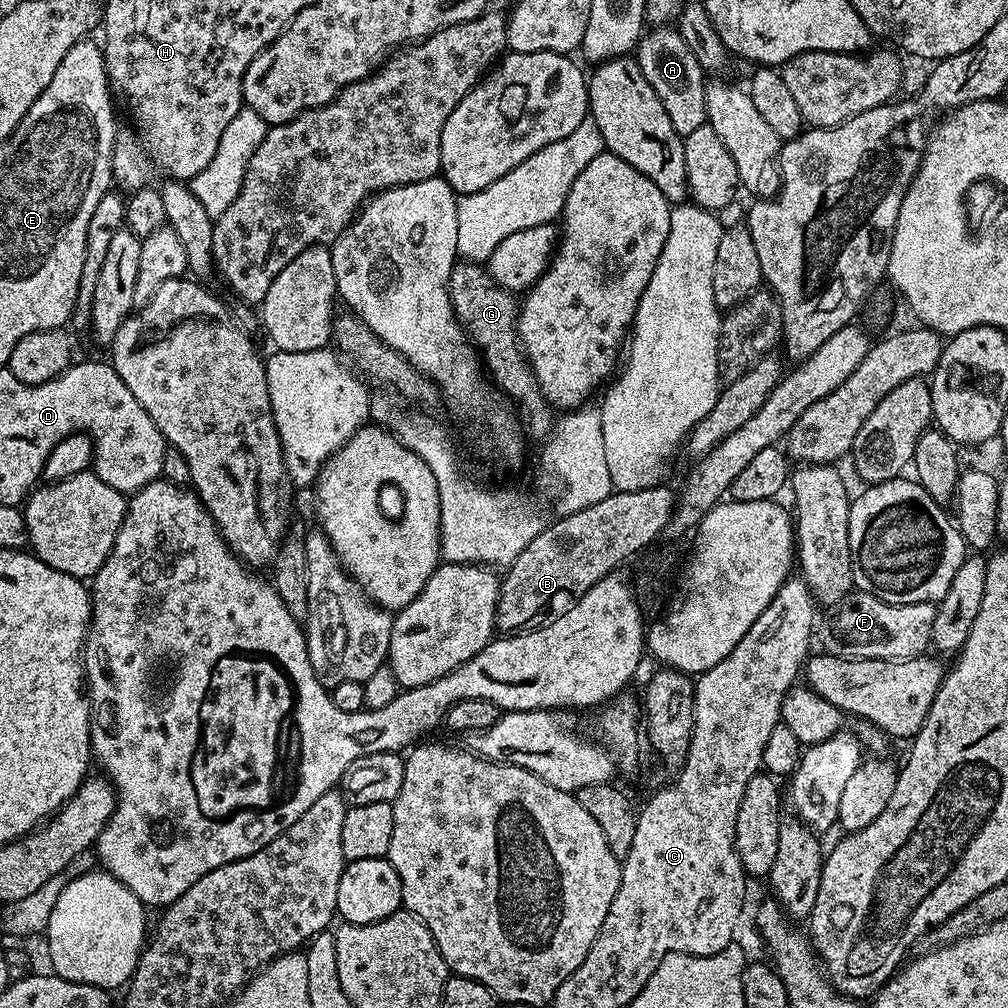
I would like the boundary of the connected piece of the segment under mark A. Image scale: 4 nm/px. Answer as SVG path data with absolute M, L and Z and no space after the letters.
M656 26L645 31L636 46L634 58L646 82L654 86L654 94L662 98L662 106L666 106L666 114L670 114L670 122L680 136L689 136L707 121L704 67L698 62L698 58L694 58L690 46L686 46L675 27Z

